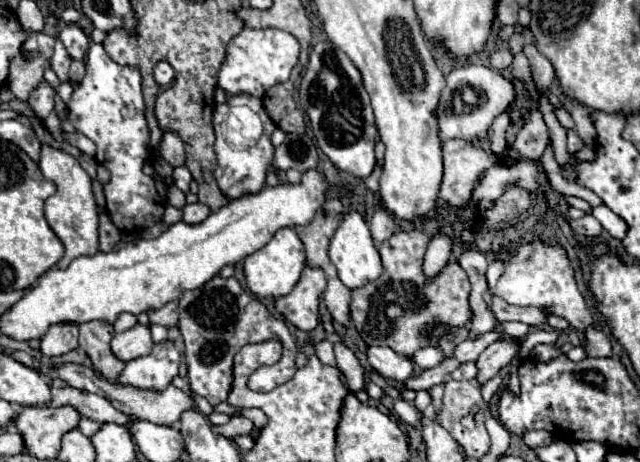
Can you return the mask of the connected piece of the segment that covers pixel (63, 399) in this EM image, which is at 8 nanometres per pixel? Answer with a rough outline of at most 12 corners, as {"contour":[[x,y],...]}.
{"contour":[[51,389],[49,405],[73,405],[99,423],[127,425],[129,417],[105,397],[75,389]]}

